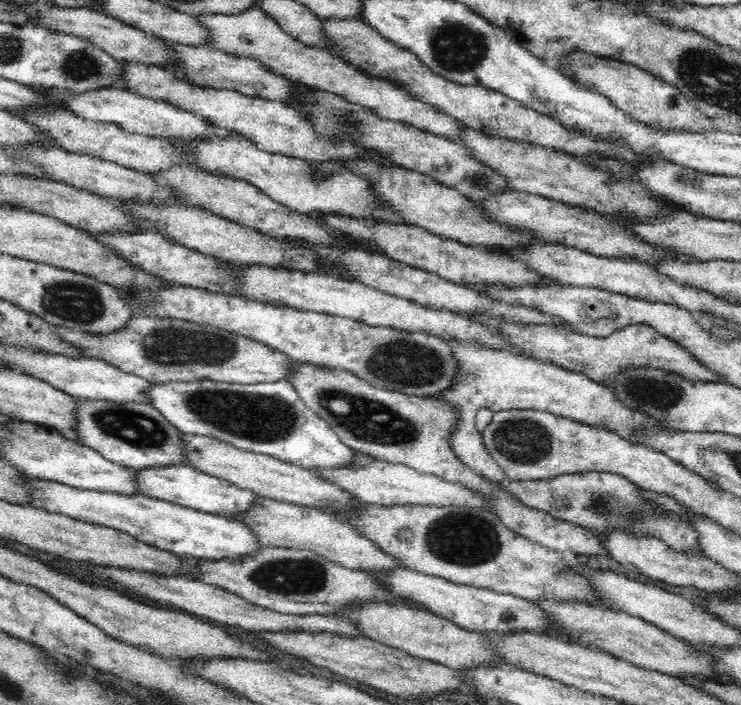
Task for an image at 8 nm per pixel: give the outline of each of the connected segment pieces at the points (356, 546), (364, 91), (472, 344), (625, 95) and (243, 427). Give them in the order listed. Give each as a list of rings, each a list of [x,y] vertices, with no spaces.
[[[256,497],[248,506],[248,510],[230,514],[228,521],[243,523],[243,525],[253,534],[259,546],[270,548],[296,548],[304,551],[315,552],[332,562],[338,563],[352,570],[360,570],[362,567],[368,569],[382,569],[387,571],[394,567],[401,567],[387,554],[384,554],[371,540],[360,536],[349,524],[340,522],[334,515],[326,515],[315,508],[300,506],[286,501],[269,499],[266,497]]]
[[[244,8],[243,11],[229,15],[199,14],[195,16],[195,21],[206,31],[206,42],[204,42],[206,47],[240,58],[251,58],[272,74],[279,74],[294,83],[343,96],[350,102],[371,108],[380,118],[408,123],[436,136],[452,140],[456,140],[461,133],[462,125],[458,120],[419,100],[414,100],[406,90],[396,87],[387,80],[358,72],[339,58],[334,58],[323,51],[319,46],[309,46],[297,40],[259,8]]]
[[[446,335],[439,338],[450,347],[458,374],[454,376],[448,388],[422,397],[438,401],[442,405],[450,405],[454,409],[458,420],[450,429],[450,447],[454,455],[469,466],[472,472],[484,476],[488,481],[501,481],[507,476],[504,469],[490,457],[483,436],[474,425],[476,414],[482,407],[487,407],[493,412],[511,409],[552,412],[592,426],[603,428],[606,425],[606,429],[616,432],[625,440],[632,436],[632,431],[648,423],[648,427],[664,427],[644,413],[632,412],[632,409],[620,404],[614,393],[604,389],[593,378],[583,373],[568,371],[549,361],[518,355],[508,349],[488,347],[478,341],[460,341],[456,337]]]
[[[575,51],[560,55],[556,68],[575,83],[602,94],[615,104],[616,108],[645,122],[648,127],[694,132],[715,129],[712,121],[704,116],[683,92],[639,66],[602,55]]]
[[[190,380],[150,383],[148,404],[184,434],[210,436],[232,444],[235,448],[272,456],[278,460],[311,470],[312,467],[335,467],[354,461],[358,465],[373,461],[372,456],[356,457],[356,452],[340,442],[340,438],[322,418],[310,411],[286,380],[258,384],[230,384],[214,380]]]

